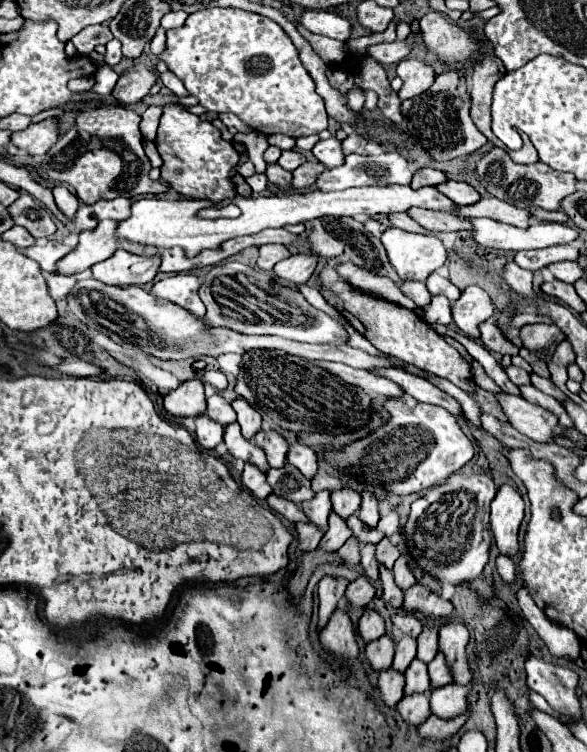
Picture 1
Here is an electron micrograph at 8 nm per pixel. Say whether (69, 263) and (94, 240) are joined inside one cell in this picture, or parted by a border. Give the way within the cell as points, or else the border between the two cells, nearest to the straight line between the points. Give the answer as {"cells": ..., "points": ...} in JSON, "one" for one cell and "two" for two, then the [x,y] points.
{"cells":"one","points":[[82,251]]}

